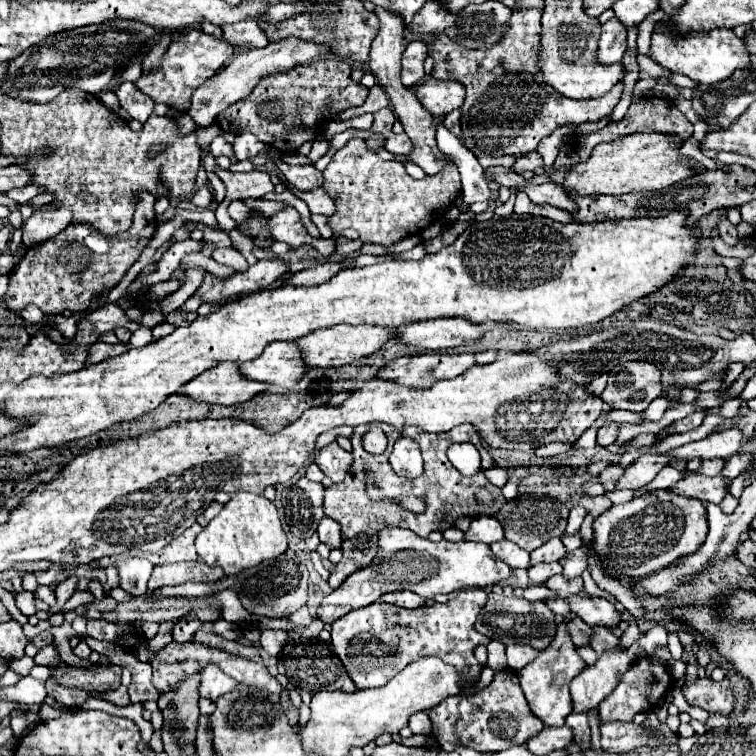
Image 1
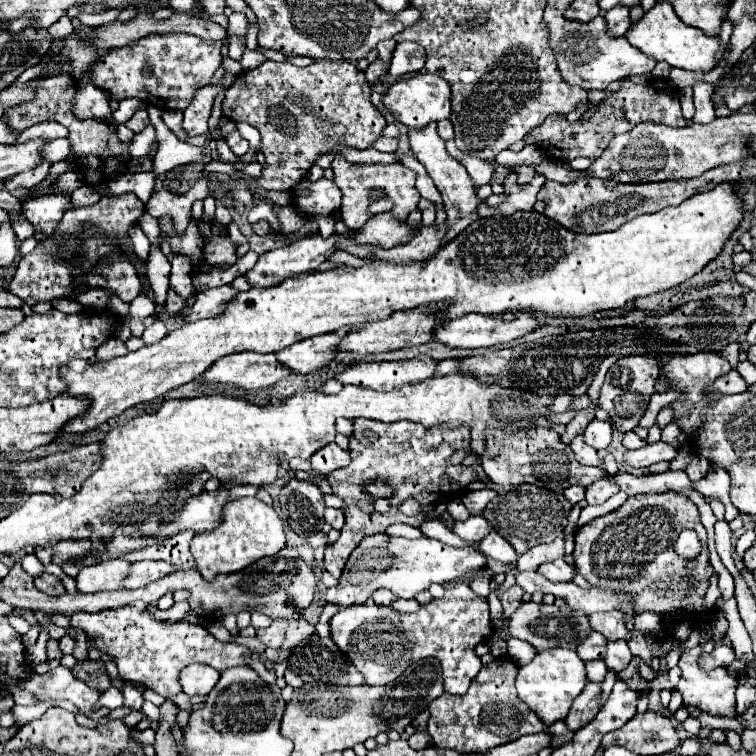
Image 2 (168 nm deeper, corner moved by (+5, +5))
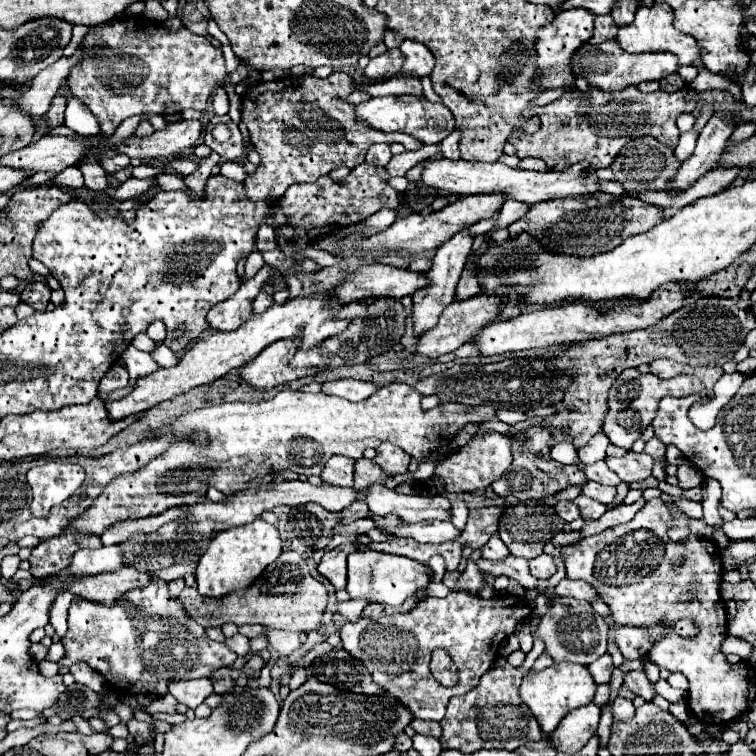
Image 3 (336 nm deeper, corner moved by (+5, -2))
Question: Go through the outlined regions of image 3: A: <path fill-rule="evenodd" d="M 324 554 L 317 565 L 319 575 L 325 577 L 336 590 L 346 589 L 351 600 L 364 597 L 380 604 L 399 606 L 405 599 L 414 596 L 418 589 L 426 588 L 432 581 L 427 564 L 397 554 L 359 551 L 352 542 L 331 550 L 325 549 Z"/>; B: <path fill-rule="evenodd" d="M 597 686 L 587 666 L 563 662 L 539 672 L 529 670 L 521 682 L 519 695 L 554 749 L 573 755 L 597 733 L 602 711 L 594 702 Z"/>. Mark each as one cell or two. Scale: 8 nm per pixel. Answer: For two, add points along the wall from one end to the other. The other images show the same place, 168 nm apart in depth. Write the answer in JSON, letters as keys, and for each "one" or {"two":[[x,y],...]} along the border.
{"A":{"two":[[356,549],[347,557],[346,588]]},"B":{"two":[[593,702],[591,701],[571,710],[547,736]]}}

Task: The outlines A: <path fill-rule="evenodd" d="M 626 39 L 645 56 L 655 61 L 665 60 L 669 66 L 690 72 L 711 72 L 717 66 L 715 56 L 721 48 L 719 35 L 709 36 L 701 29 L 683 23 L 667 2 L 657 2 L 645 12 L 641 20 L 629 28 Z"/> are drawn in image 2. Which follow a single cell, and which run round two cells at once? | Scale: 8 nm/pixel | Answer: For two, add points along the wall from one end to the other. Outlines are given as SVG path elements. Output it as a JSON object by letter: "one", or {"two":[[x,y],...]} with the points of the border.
{"A":"one"}

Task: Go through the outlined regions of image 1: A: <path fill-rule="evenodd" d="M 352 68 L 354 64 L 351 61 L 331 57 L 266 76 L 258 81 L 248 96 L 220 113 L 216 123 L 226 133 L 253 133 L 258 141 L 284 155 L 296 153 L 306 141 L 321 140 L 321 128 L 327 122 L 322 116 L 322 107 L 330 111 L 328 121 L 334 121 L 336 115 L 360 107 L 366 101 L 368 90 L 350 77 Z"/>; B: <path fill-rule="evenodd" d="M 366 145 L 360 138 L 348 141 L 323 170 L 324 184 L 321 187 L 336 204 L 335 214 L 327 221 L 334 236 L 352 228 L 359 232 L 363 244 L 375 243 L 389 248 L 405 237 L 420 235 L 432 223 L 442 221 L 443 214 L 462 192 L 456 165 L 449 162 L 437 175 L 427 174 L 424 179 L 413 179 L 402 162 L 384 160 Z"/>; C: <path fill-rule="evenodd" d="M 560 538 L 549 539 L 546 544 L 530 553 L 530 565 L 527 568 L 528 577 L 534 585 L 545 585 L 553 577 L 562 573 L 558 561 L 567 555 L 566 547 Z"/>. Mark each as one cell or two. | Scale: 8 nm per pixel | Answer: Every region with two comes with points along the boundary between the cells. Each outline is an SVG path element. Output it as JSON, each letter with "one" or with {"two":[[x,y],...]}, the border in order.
{"A":"one","B":"one","C":{"two":[[557,562],[537,562],[529,567]]}}

